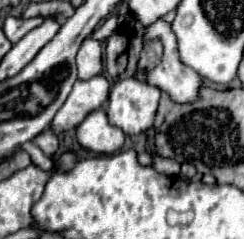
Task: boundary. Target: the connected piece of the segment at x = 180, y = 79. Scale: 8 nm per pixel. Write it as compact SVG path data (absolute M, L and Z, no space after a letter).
M158 19L154 25L144 27L144 37L146 39L158 37L164 43L164 57L156 65L156 69L152 69L148 73L146 81L150 85L156 85L158 89L166 91L178 103L194 101L194 97L198 97L202 77L180 61L178 49L176 49L176 37L170 29L170 23Z

